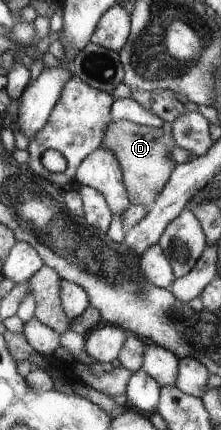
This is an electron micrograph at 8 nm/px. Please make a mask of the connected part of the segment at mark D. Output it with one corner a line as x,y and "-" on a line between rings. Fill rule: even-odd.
113,119
104,129
103,149
110,151
117,163
123,168
123,182
129,190
133,204
149,207
165,188
170,180
176,164
171,160
169,152
176,145
172,138
171,124
164,124
161,127
147,127
137,125
126,119

